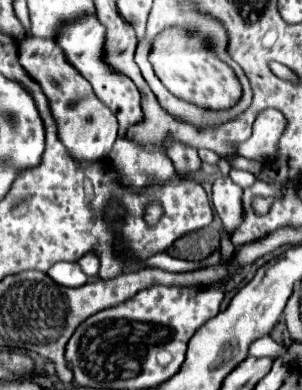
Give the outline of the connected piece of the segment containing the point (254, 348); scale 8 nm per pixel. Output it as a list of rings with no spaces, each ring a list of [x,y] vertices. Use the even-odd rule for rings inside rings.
[[[262,336],[262,338],[254,340],[248,350],[250,356],[278,356],[282,352],[284,352],[284,348],[278,342],[274,342],[270,336]]]

